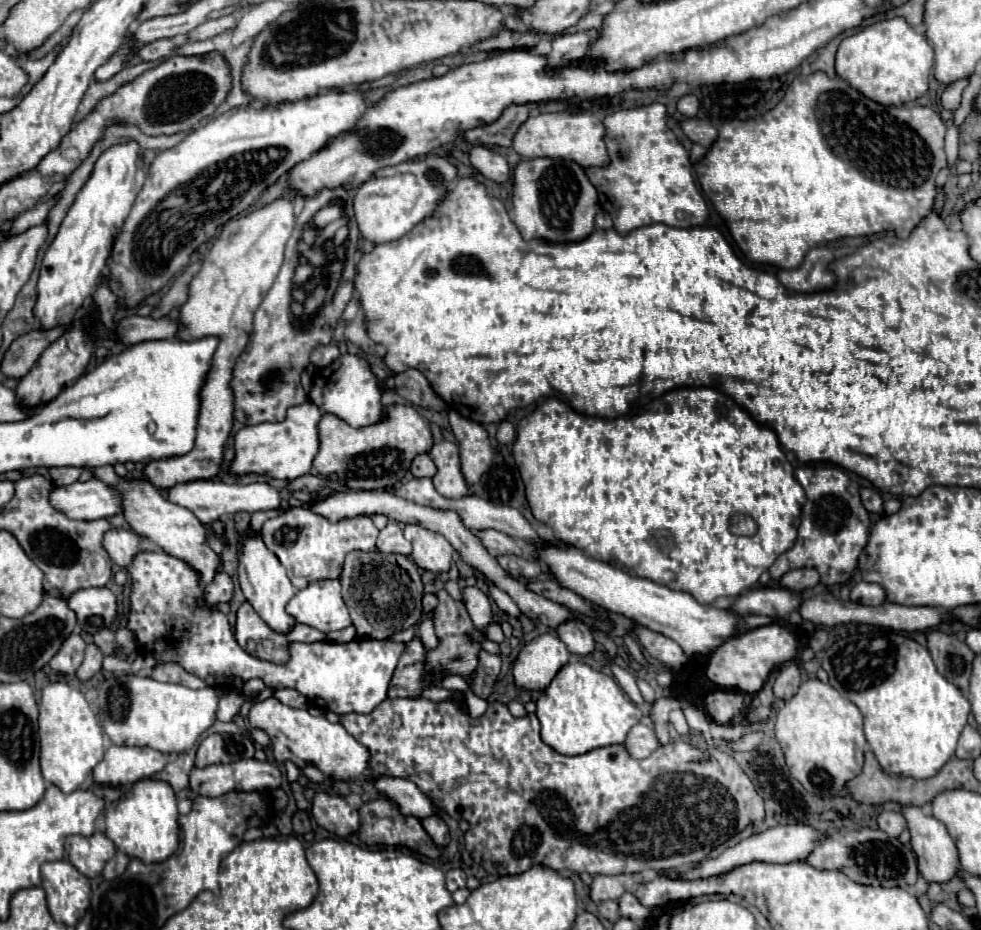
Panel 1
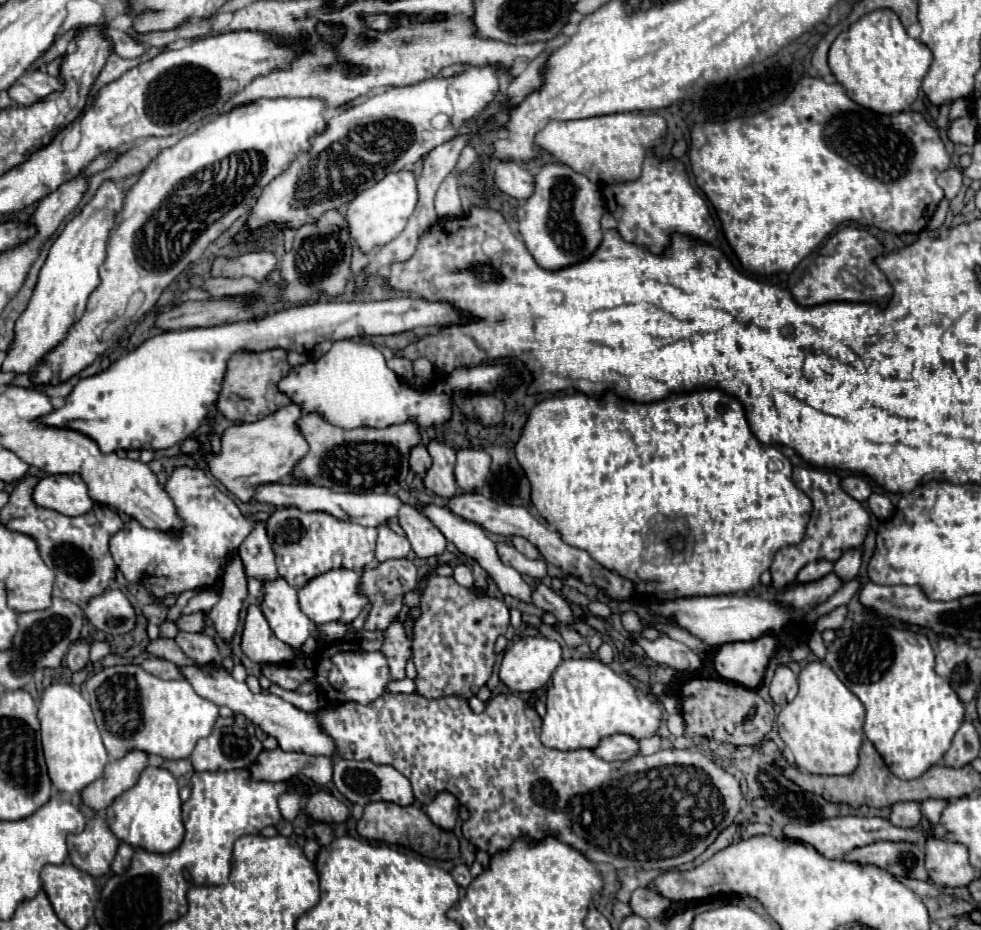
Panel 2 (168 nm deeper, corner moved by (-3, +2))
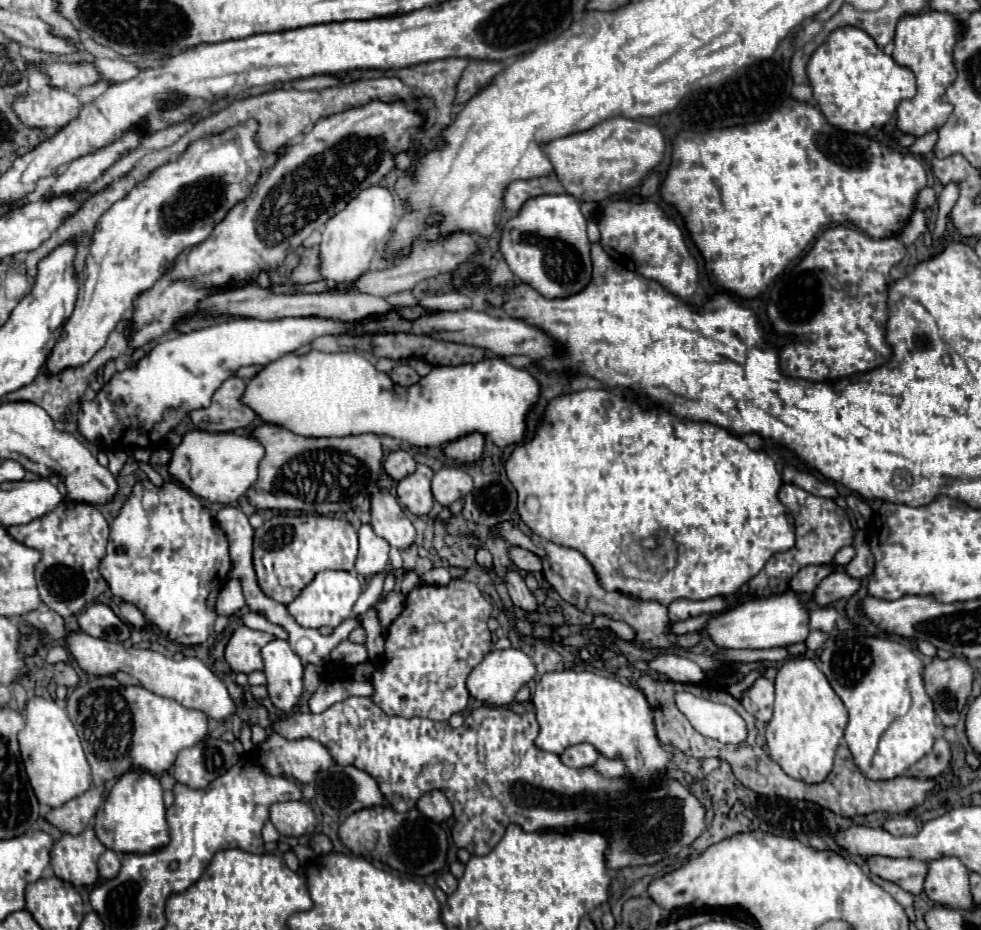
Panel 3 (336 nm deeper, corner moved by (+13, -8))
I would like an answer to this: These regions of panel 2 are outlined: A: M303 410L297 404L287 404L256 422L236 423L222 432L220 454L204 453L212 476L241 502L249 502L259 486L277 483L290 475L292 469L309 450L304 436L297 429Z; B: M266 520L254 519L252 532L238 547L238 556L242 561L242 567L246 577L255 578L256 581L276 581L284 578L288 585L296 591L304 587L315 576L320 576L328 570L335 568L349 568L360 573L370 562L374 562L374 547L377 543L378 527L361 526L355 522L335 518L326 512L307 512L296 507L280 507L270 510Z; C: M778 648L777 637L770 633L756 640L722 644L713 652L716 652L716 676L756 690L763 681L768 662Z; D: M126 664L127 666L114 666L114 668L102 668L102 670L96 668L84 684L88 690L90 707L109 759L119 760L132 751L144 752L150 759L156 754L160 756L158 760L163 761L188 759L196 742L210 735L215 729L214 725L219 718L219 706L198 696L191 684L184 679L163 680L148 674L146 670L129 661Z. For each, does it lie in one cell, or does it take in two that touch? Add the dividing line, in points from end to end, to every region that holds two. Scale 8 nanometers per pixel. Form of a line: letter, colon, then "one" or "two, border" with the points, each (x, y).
A: one
B: two, border (266, 520), (266, 534), (273, 551), (276, 571), (280, 576)
C: one
D: one

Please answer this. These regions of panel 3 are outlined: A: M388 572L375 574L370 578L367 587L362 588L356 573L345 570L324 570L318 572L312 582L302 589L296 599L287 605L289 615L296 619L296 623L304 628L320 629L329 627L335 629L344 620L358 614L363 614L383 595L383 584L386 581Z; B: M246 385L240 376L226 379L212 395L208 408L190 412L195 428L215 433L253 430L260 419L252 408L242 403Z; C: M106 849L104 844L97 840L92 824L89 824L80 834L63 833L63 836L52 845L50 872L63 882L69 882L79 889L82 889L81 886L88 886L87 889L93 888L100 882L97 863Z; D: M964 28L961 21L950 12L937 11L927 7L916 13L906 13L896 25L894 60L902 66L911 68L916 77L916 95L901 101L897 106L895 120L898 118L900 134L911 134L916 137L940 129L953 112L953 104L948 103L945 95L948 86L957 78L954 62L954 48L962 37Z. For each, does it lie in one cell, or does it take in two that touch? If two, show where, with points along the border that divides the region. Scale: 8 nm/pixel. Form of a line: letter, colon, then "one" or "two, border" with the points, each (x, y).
A: two, border (364, 588), (353, 604), (352, 613), (354, 615)
B: one
C: one
D: one

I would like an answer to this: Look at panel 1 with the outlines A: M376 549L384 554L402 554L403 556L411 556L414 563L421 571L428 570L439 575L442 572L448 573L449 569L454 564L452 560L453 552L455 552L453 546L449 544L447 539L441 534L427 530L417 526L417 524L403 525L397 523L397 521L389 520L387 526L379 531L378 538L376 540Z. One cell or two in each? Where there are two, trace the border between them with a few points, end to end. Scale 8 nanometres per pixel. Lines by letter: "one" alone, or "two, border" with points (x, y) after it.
A: two, border (403, 525), (403, 535), (410, 542), (411, 555)

